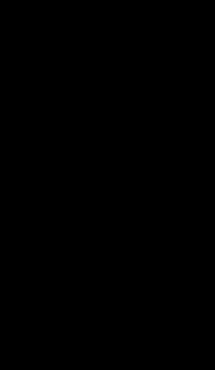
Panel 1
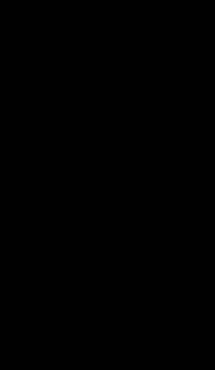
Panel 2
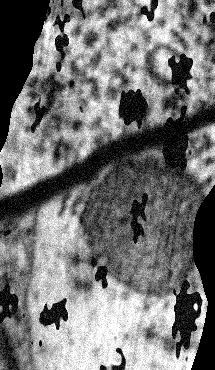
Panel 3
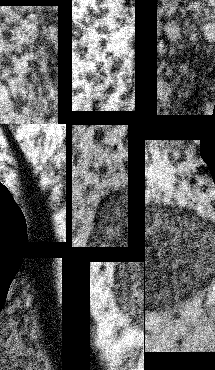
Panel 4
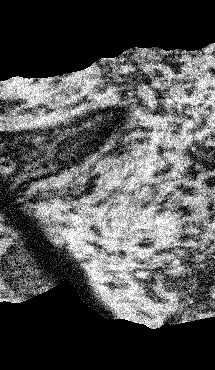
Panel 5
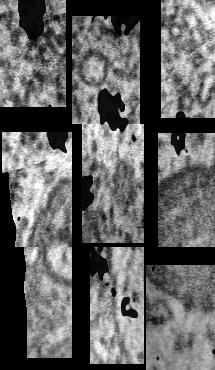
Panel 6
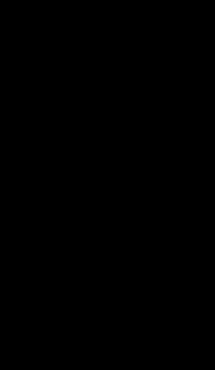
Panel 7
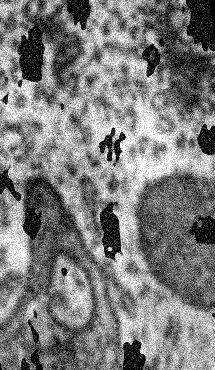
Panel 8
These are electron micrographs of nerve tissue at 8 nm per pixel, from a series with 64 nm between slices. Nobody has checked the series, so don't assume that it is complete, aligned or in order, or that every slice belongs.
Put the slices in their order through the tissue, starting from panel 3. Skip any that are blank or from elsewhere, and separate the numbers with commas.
3, 6, 4, 8, 5

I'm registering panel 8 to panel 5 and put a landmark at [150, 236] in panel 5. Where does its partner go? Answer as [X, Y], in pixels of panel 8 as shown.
[126, 109]

